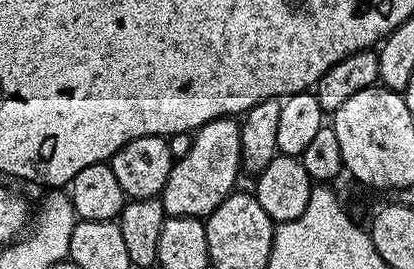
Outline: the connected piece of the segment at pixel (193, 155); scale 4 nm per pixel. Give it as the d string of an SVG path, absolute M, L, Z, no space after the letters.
M222 117L205 123L190 138L189 152L179 157L169 171L169 179L161 194L168 217L206 219L230 193L236 192L235 180L241 177L241 131L234 117Z

